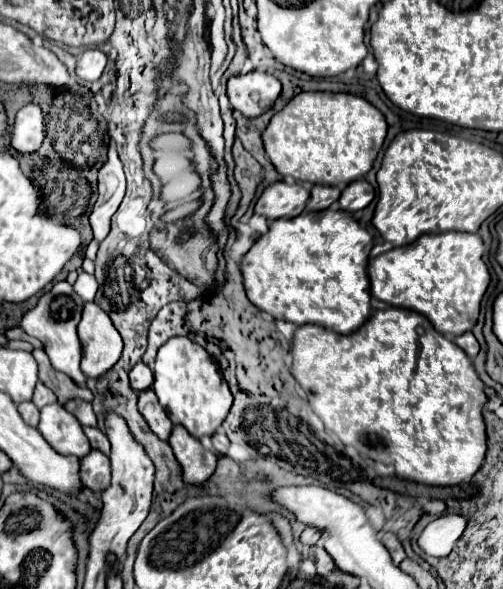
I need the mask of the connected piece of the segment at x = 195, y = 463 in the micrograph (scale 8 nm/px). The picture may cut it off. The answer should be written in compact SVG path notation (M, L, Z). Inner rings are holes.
M174 427L168 443L182 467L184 483L202 485L210 479L216 469L216 455L212 451L206 451L184 427Z

